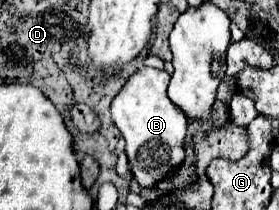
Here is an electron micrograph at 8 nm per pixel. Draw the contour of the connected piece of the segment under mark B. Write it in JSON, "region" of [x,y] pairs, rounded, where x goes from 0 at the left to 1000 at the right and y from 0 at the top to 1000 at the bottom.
{"region":[[[520,314],[491,333],[434,419],[434,438],[398,486],[398,552],[448,657],[448,724],[462,743],[462,790],[505,895],[534,895],[634,800],[656,752],[656,676],[670,629],[670,562],[634,495],[599,457],[599,400],[613,352],[599,333]]]}

